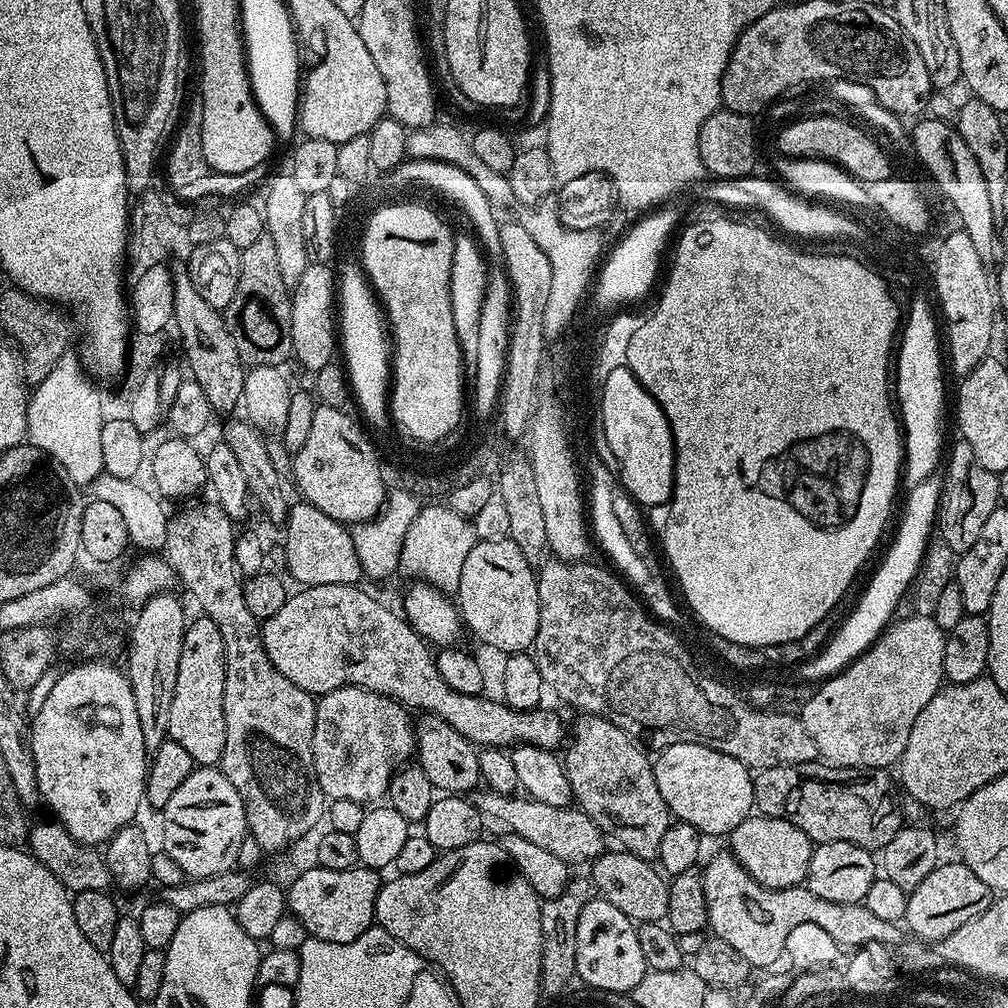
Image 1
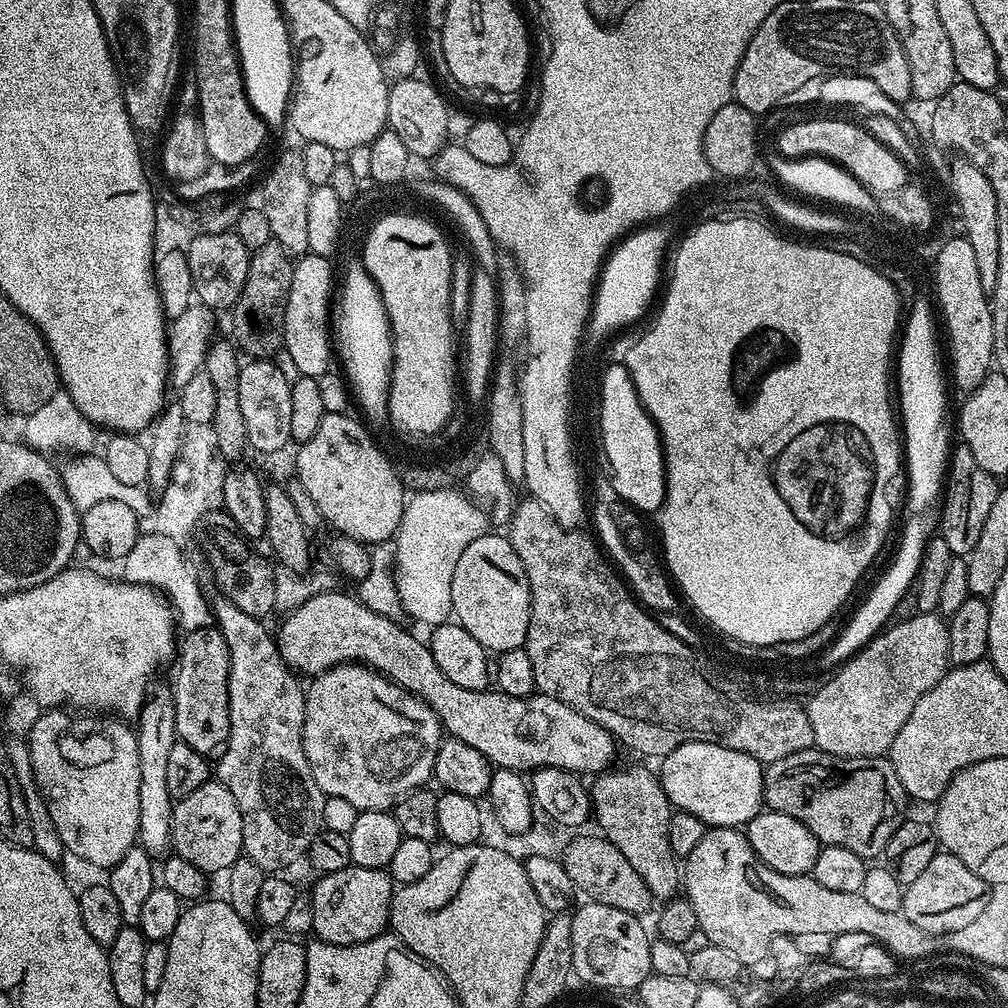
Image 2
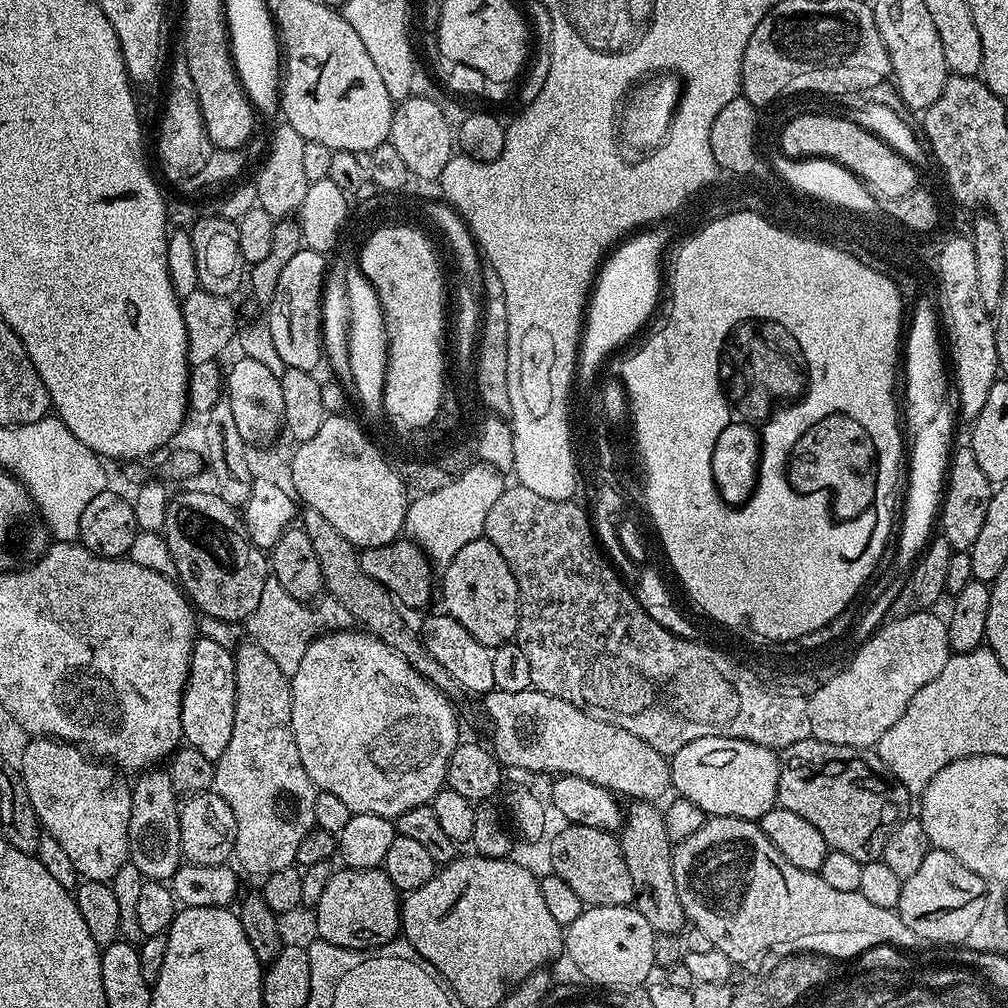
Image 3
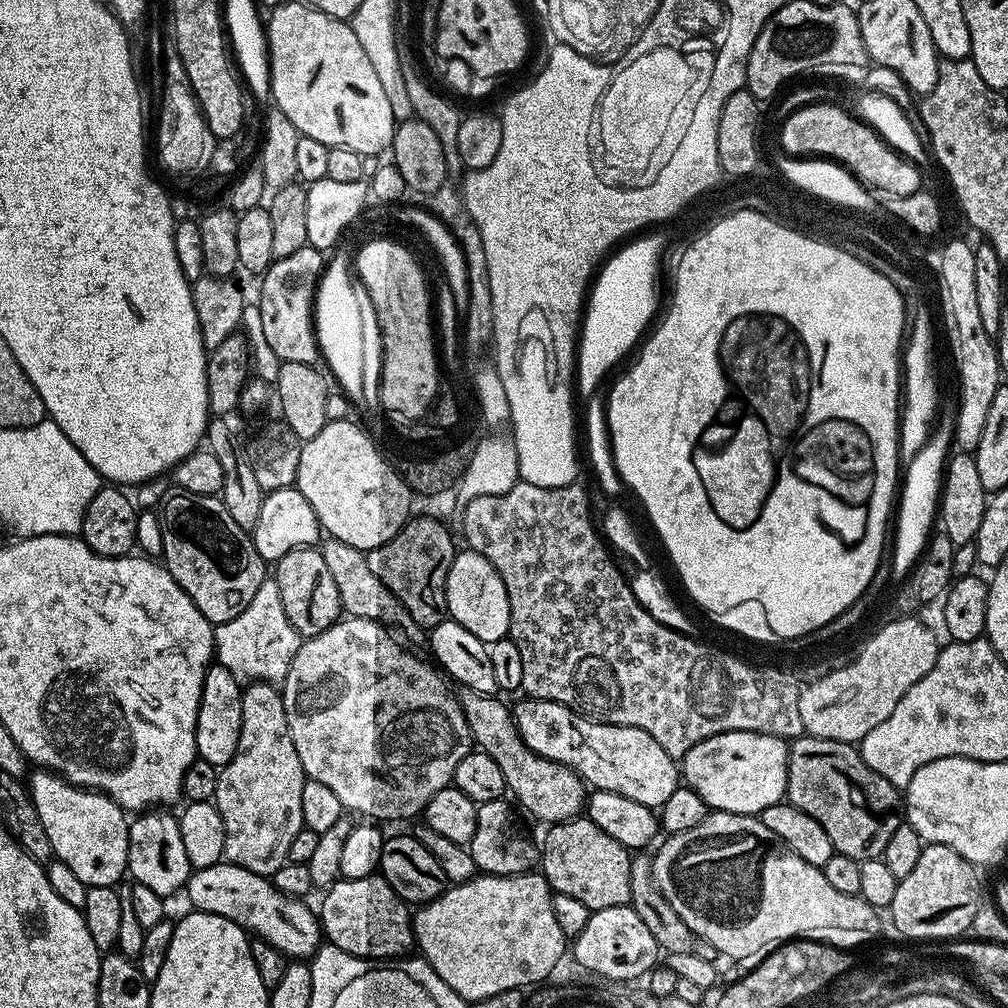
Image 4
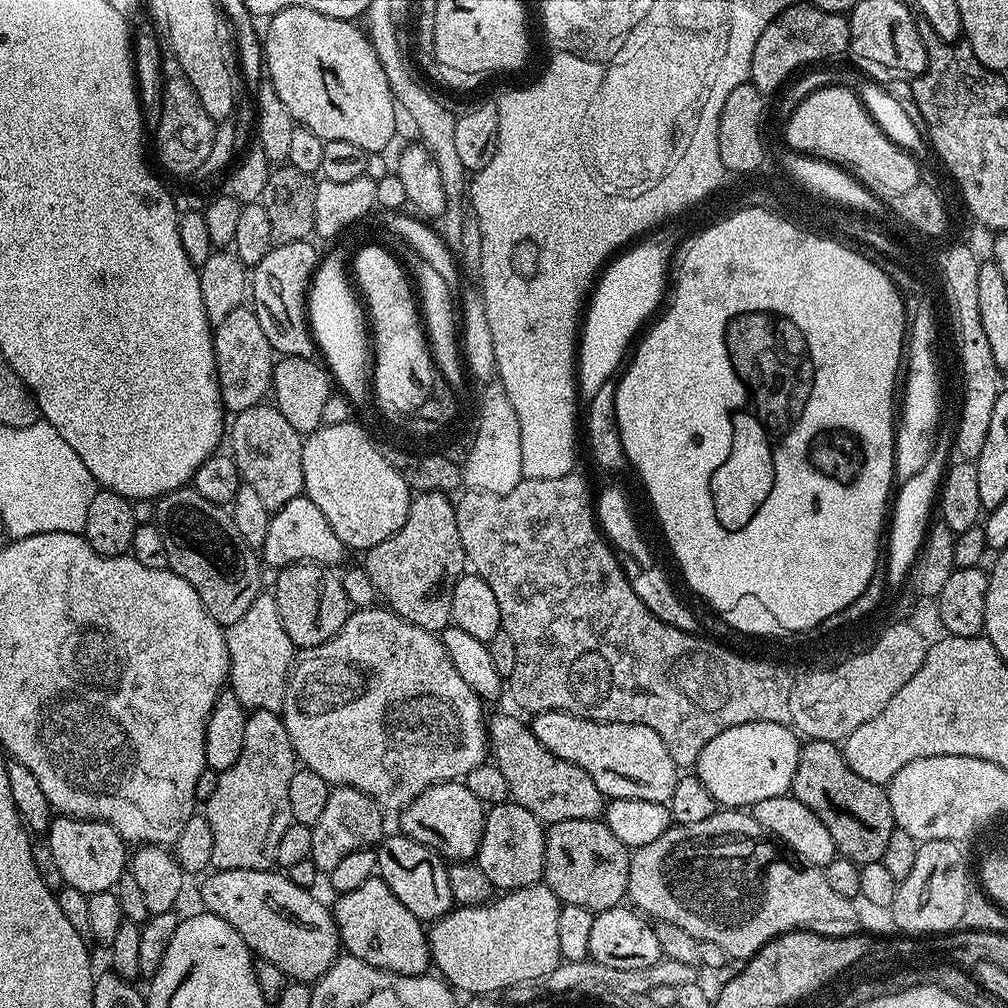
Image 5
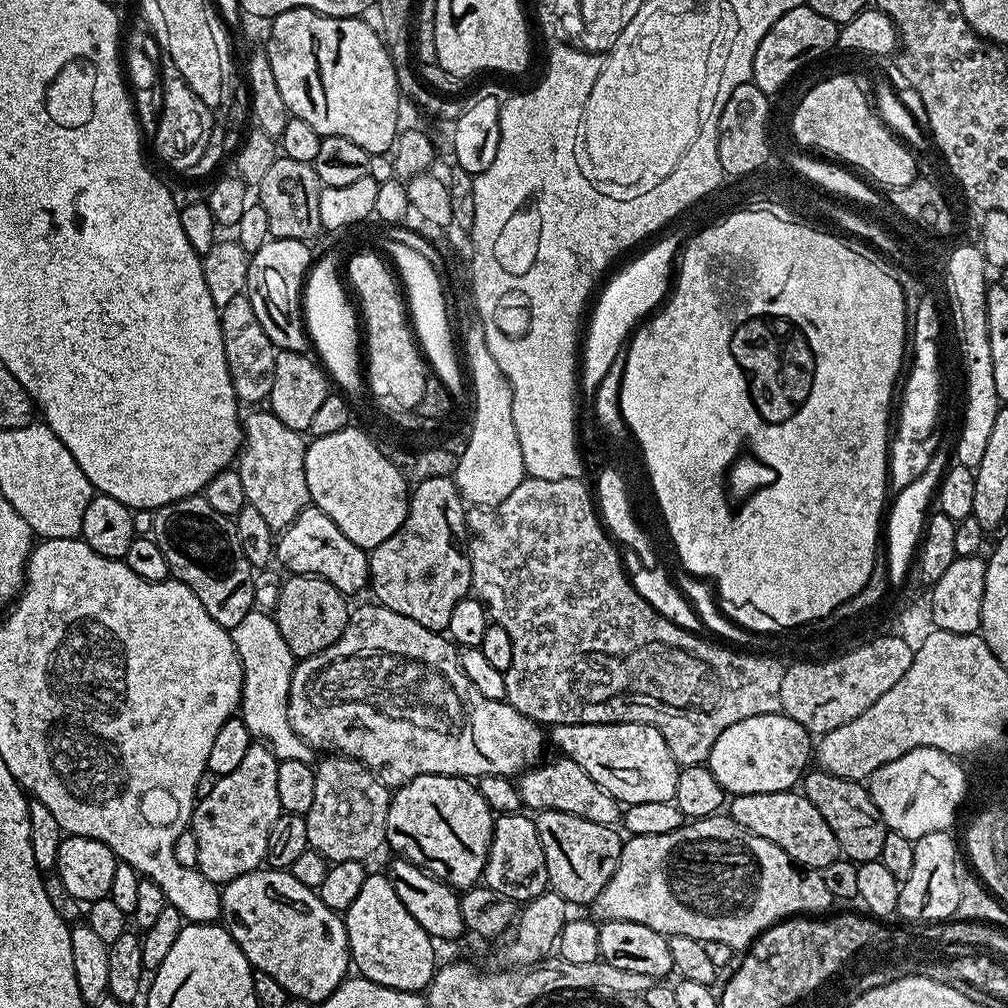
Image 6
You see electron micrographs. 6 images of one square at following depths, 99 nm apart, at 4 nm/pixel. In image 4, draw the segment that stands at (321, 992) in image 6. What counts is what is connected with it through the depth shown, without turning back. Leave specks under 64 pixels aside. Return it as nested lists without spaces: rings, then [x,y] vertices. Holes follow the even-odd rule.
[[[221,862],[195,869],[188,878],[187,892],[195,911],[230,918],[230,922],[274,946],[293,961],[307,961],[322,943],[322,929],[317,913],[313,909],[311,912],[304,905],[303,899],[282,894],[272,885],[269,877],[254,874],[237,864]]]

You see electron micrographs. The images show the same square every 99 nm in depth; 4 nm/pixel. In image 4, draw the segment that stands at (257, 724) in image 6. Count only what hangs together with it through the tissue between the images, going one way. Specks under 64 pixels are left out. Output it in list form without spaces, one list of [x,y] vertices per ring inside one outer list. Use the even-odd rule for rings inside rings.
[[[265,578],[246,610],[228,624],[215,625],[213,632],[217,663],[226,666],[241,686],[250,683],[281,685],[304,641],[284,614],[282,598],[273,578]]]

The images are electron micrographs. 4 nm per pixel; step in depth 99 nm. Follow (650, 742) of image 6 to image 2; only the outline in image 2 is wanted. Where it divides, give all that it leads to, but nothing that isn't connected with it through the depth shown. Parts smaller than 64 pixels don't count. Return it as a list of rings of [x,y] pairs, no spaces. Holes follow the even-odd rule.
[[[326,591],[312,596],[289,611],[280,629],[275,629],[274,639],[280,657],[288,663],[293,673],[305,672],[308,678],[315,678],[321,672],[345,662],[366,664],[376,672],[388,677],[406,691],[412,692],[422,702],[426,702],[434,710],[440,720],[441,729],[451,739],[466,742],[466,746],[474,746],[478,754],[482,754],[496,768],[509,768],[521,774],[531,773],[538,768],[561,768],[567,772],[599,774],[613,767],[612,759],[618,749],[617,740],[598,722],[586,718],[578,710],[566,706],[566,702],[555,700],[552,696],[533,694],[514,698],[499,690],[462,690],[462,686],[454,686],[442,670],[438,670],[438,662],[434,662],[434,654],[428,649],[423,639],[416,640],[412,632],[407,632],[402,623],[370,610],[355,595]]]

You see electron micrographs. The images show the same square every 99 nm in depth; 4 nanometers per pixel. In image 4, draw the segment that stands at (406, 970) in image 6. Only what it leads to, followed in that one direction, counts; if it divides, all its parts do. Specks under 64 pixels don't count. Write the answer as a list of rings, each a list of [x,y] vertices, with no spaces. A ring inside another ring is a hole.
[[[373,874],[366,878],[343,878],[334,881],[323,893],[324,901],[318,907],[318,919],[325,941],[346,954],[361,956],[364,960],[391,962],[404,958],[413,951],[412,934],[413,913],[384,877]]]

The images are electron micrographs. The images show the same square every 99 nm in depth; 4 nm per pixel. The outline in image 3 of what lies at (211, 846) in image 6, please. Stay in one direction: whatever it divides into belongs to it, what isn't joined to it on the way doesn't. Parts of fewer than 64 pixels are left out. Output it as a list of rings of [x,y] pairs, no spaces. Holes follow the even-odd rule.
[[[245,642],[239,649],[235,649],[236,657],[236,705],[234,706],[234,734],[230,734],[230,743],[226,745],[226,750],[215,760],[216,765],[216,782],[214,791],[222,797],[230,806],[230,810],[234,814],[234,826],[236,827],[236,850],[234,860],[241,869],[245,868],[252,876],[263,878],[274,874],[283,868],[291,868],[296,864],[296,851],[298,850],[298,842],[302,842],[302,838],[306,838],[306,834],[310,831],[315,823],[314,818],[314,798],[317,794],[317,787],[313,784],[311,778],[306,774],[306,766],[302,766],[302,758],[298,758],[298,746],[294,742],[294,734],[292,733],[292,681],[290,676],[283,673],[278,668],[277,662],[266,654],[265,650],[253,642]]]

